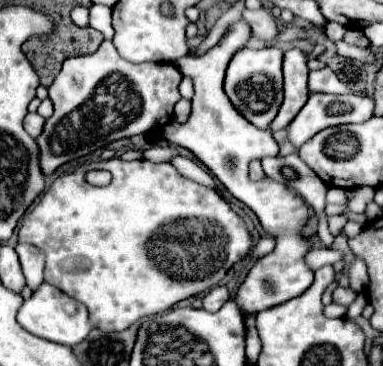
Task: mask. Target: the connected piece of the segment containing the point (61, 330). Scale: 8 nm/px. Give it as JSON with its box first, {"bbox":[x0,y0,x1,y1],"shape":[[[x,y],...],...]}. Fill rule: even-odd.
{"bbox":[17,282,91,346],"shape":[[[43,282],[29,300],[23,302],[23,306],[17,312],[17,322],[31,334],[57,342],[57,344],[65,344],[65,346],[75,346],[77,342],[83,342],[91,330],[91,322],[87,316],[87,308],[73,300],[71,296],[67,296],[65,292],[61,292],[59,288]],[[69,306],[73,306],[75,310],[71,312]]]}

